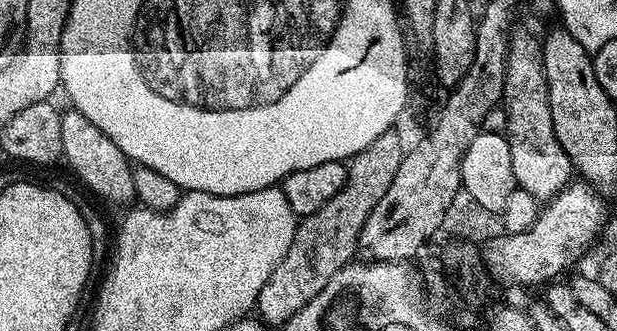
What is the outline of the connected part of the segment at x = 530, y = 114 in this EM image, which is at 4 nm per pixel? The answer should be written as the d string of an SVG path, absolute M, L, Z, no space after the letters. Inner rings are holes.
M517 28L509 35L503 106L509 109L507 137L511 148L511 164L515 168L515 180L520 189L531 192L531 196L535 196L538 203L545 204L552 200L564 186L569 185L575 171L567 152L563 152L563 144L559 144L559 140L555 136L555 124L551 120L551 100L547 88L547 76L545 75L543 56L541 55L542 45L542 39L540 37L536 38L529 30Z

